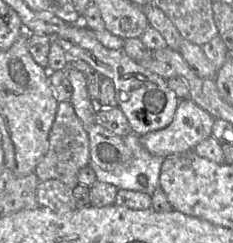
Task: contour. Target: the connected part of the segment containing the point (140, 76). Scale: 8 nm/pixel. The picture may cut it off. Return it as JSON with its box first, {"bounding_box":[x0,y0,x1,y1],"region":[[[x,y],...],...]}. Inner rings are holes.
{"bounding_box":[50,22,181,136],"region":[[[81,22],[68,24],[50,37],[63,48],[69,58],[85,61],[102,77],[113,82],[117,107],[125,114],[132,133],[142,136],[161,130],[171,123],[181,100],[168,87],[167,80],[129,58],[123,50],[113,50],[103,46],[95,37],[94,31],[85,27]]]}

